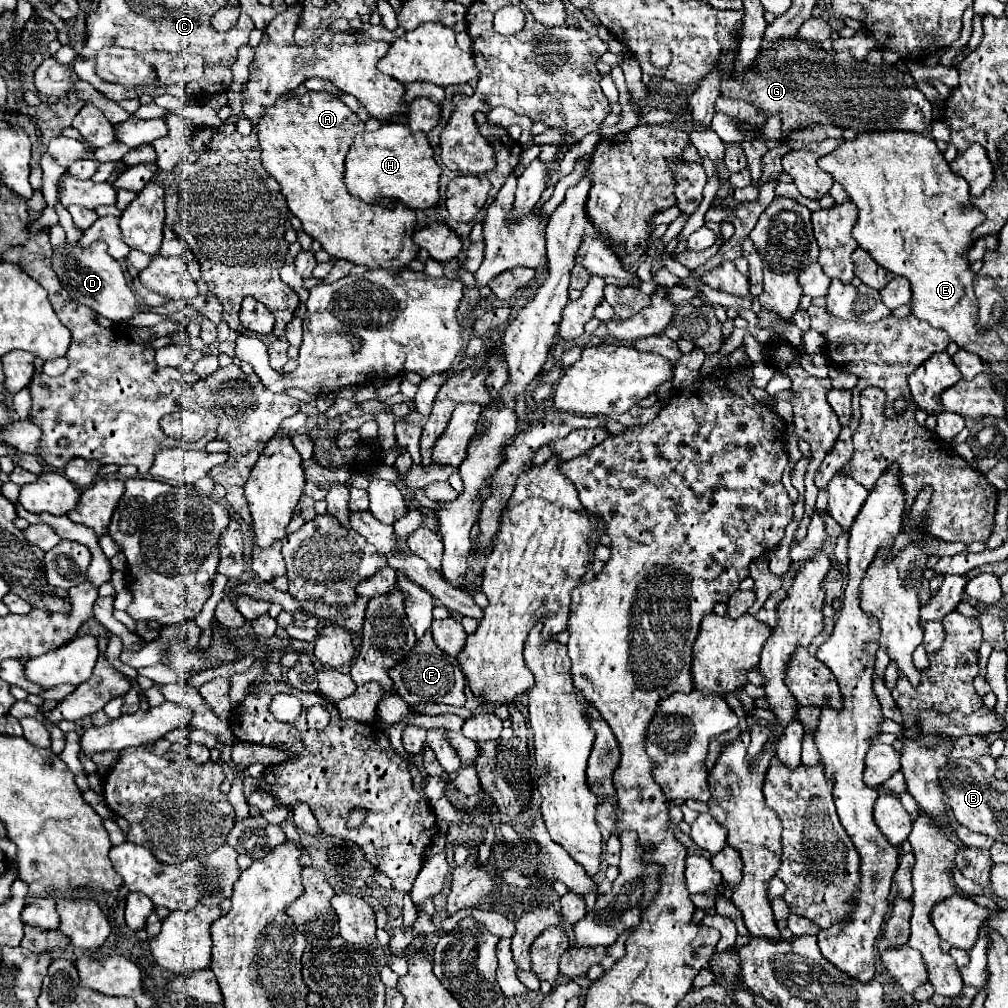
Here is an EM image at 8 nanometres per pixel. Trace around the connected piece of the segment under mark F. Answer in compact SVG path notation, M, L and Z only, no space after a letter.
M427 633L421 643L415 645L411 659L407 657L397 665L393 671L389 671L397 683L397 693L405 697L411 707L425 705L425 703L447 703L455 707L463 707L465 703L465 679L461 675L461 667L455 657L445 655L439 647L435 647L431 633Z

